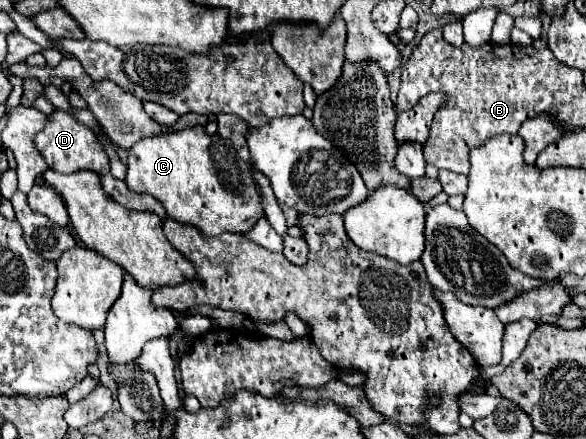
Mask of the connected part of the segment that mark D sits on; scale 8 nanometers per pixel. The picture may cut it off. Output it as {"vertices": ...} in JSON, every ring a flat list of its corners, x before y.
{"vertices":[[53,110,47,116,45,128,39,132,39,136,35,136,35,148,45,158,47,166,57,172,79,172,79,170,91,170,97,174,109,172,109,156,105,154,103,146,91,132,91,128,81,124,75,116,71,116,71,112,65,110]]}

